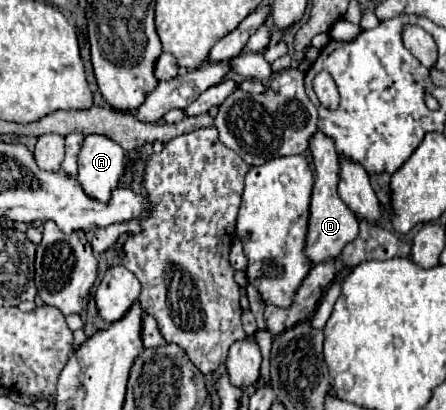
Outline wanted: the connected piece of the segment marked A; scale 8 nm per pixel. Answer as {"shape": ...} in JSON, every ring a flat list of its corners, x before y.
{"shape":[[86,136,78,156,78,184,98,202,108,202,124,174,126,154,106,136]]}

